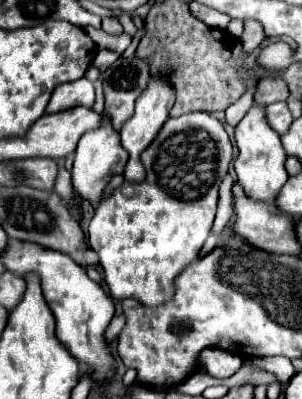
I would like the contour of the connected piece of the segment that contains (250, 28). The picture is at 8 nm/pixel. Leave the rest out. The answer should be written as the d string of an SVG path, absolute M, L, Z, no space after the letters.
M246 19L244 21L244 33L240 38L245 51L251 51L255 47L259 47L259 43L265 39L265 34L262 25L255 20Z

